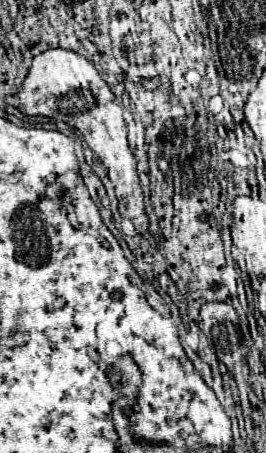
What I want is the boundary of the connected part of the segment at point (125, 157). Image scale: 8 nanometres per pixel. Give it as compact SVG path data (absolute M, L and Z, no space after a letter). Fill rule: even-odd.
M48 49L34 57L28 77L24 79L18 91L18 97L26 115L42 115L48 119L64 121L84 135L88 147L108 169L108 177L116 189L120 215L130 219L138 233L148 231L148 217L144 213L144 199L136 173L136 157L126 141L126 123L122 119L122 107L116 103L114 93L98 75L96 67L74 51Z

